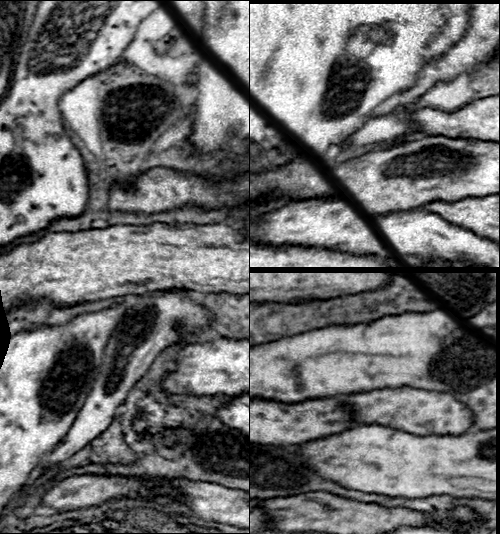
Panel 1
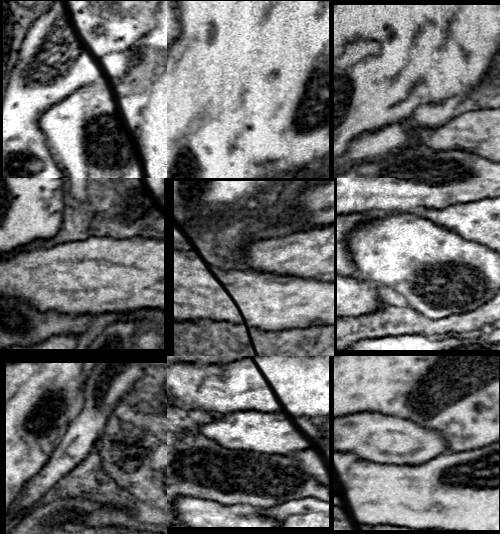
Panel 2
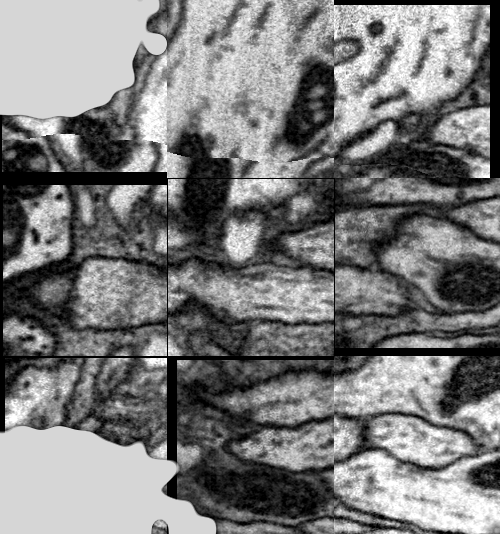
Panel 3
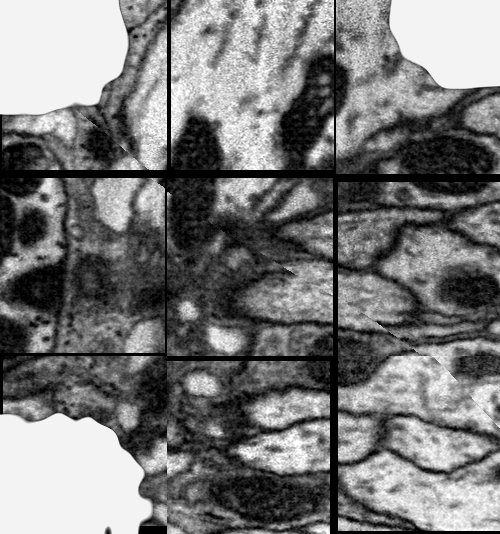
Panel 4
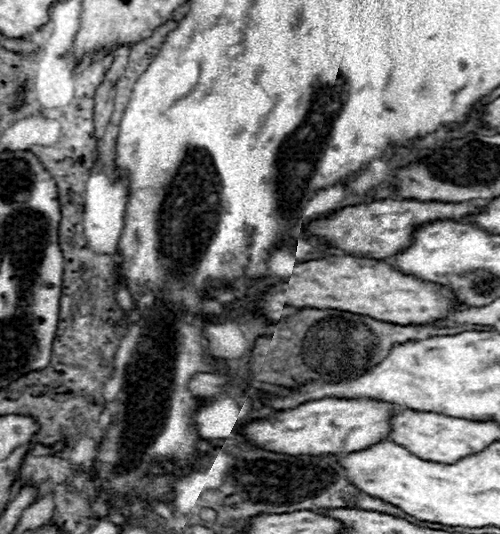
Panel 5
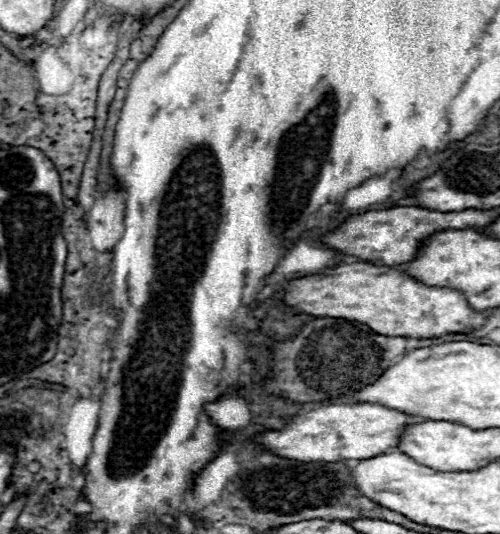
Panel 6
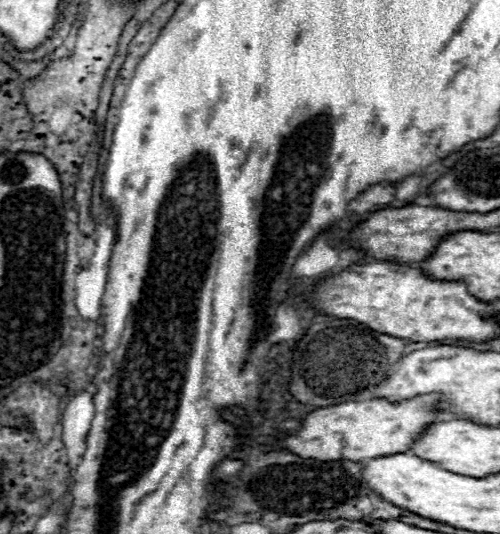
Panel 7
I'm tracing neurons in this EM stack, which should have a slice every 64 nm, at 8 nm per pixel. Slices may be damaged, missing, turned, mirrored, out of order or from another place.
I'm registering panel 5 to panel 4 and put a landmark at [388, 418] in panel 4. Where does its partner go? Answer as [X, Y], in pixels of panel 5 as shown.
[381, 408]

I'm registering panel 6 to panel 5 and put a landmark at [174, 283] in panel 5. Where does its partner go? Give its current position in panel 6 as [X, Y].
[177, 274]

